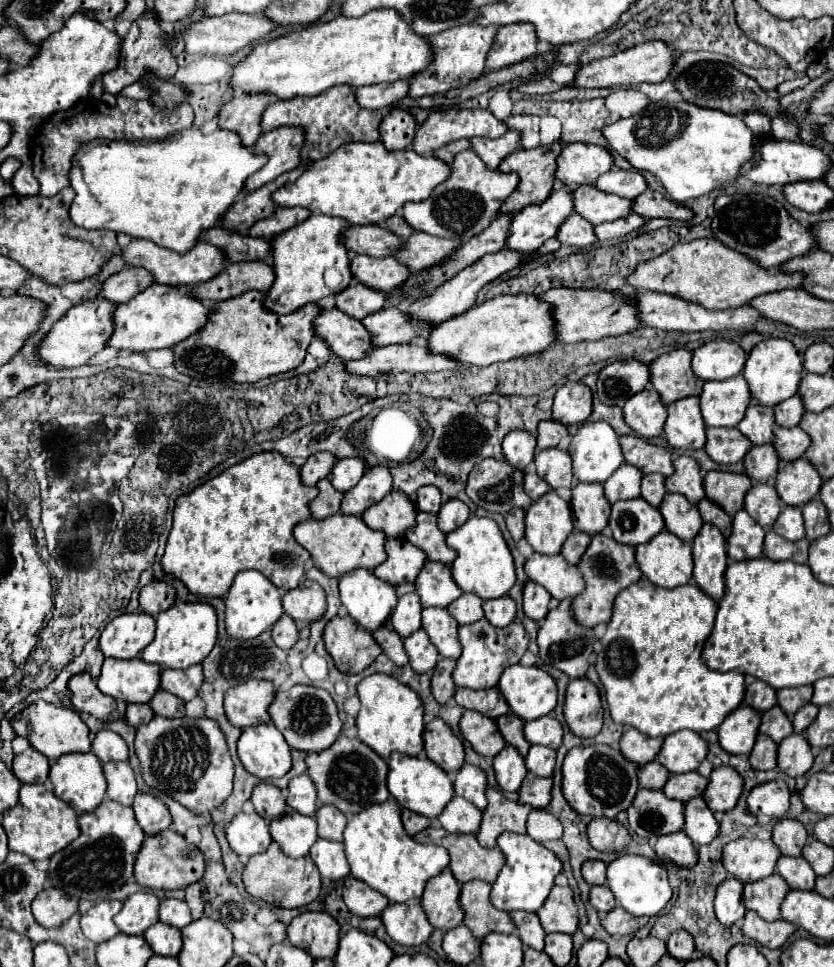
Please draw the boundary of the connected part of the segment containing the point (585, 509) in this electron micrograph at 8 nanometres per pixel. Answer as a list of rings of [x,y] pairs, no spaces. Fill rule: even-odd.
[[[575,484],[573,486],[573,500],[571,500],[573,512],[575,512],[575,528],[595,536],[599,534],[611,516],[611,504],[605,498],[603,484]]]

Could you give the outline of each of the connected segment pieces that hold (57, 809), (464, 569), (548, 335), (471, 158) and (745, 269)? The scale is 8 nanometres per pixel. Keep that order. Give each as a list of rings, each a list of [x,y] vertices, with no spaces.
[[[23,784],[19,804],[3,814],[3,828],[9,836],[9,850],[27,854],[31,860],[49,860],[79,836],[77,812],[59,800],[43,784]]]
[[[471,516],[463,526],[447,534],[447,544],[457,550],[453,580],[463,592],[475,592],[483,600],[505,596],[515,584],[515,564],[511,550],[493,518]]]
[[[529,294],[485,300],[465,314],[435,326],[427,338],[427,348],[433,354],[449,356],[461,364],[473,366],[489,366],[495,362],[539,354],[551,344],[555,344],[555,320],[551,316],[551,306]]]
[[[465,150],[455,156],[451,164],[451,176],[439,184],[427,200],[407,202],[403,206],[403,218],[417,232],[427,232],[431,236],[449,240],[469,240],[491,224],[505,198],[515,190],[517,182],[517,174],[489,170],[473,150]]]
[[[715,238],[679,242],[659,258],[637,264],[633,274],[627,276],[627,284],[635,290],[665,292],[687,302],[701,304],[707,310],[739,308],[743,304],[749,304],[749,300],[755,296],[785,288],[799,288],[801,282],[803,276],[785,274],[779,270],[765,270],[757,266],[755,260],[749,260],[745,254],[733,252]]]

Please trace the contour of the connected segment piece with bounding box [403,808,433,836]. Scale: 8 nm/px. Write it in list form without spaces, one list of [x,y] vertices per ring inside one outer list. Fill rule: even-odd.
[[[403,808],[403,826],[405,826],[405,830],[407,830],[411,836],[415,836],[417,832],[421,832],[421,830],[429,828],[431,824],[433,824],[433,822],[431,822],[431,818],[419,816],[419,814],[415,814],[415,812],[411,812],[411,810]]]

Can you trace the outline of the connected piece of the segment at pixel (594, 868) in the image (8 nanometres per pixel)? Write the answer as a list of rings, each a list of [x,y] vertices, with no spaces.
[[[587,860],[583,864],[583,878],[593,884],[607,884],[607,864],[601,860]]]

